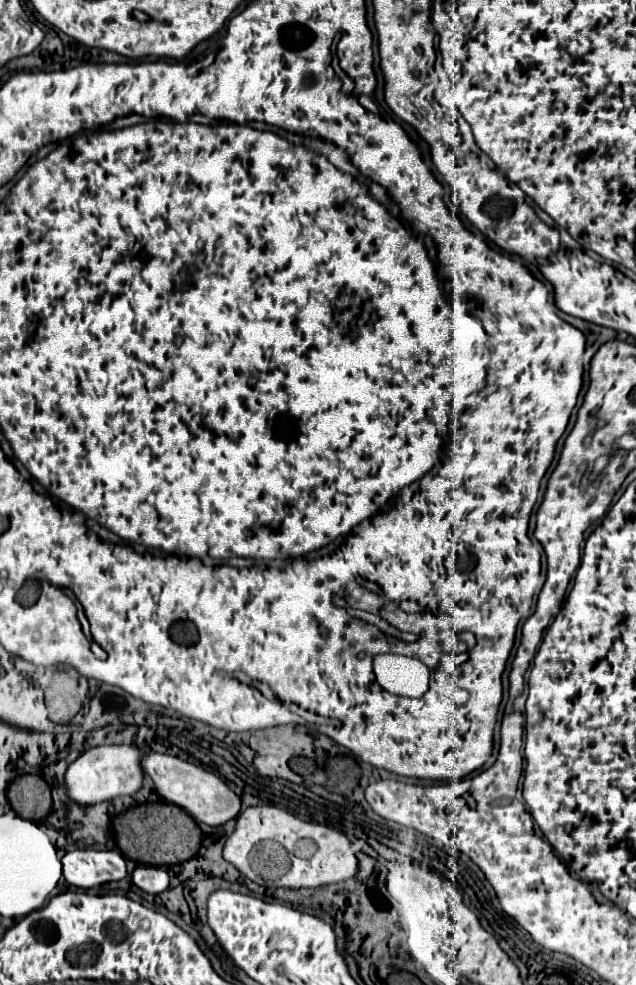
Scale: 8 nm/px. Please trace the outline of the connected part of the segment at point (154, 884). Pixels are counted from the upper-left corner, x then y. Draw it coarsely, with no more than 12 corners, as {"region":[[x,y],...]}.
{"region":[[137,866],[133,882],[143,892],[161,894],[169,888],[163,868]]}

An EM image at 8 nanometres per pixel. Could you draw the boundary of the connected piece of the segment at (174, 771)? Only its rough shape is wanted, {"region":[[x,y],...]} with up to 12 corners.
{"region":[[167,752],[145,772],[197,822],[237,818],[241,800],[215,772]]}

